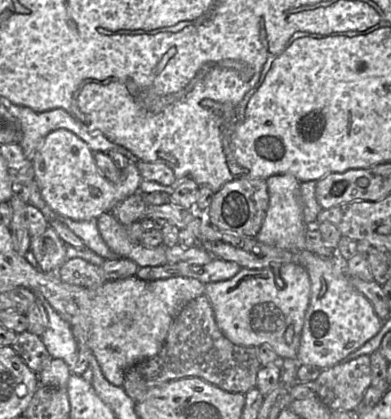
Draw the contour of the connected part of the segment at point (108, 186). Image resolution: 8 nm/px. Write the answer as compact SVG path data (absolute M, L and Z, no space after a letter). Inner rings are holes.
M66 129L50 132L32 160L35 181L42 198L56 213L75 221L97 220L103 214L127 198L139 192L142 177L134 162L122 169L121 178L114 183L106 179L98 170L93 152L74 133Z

